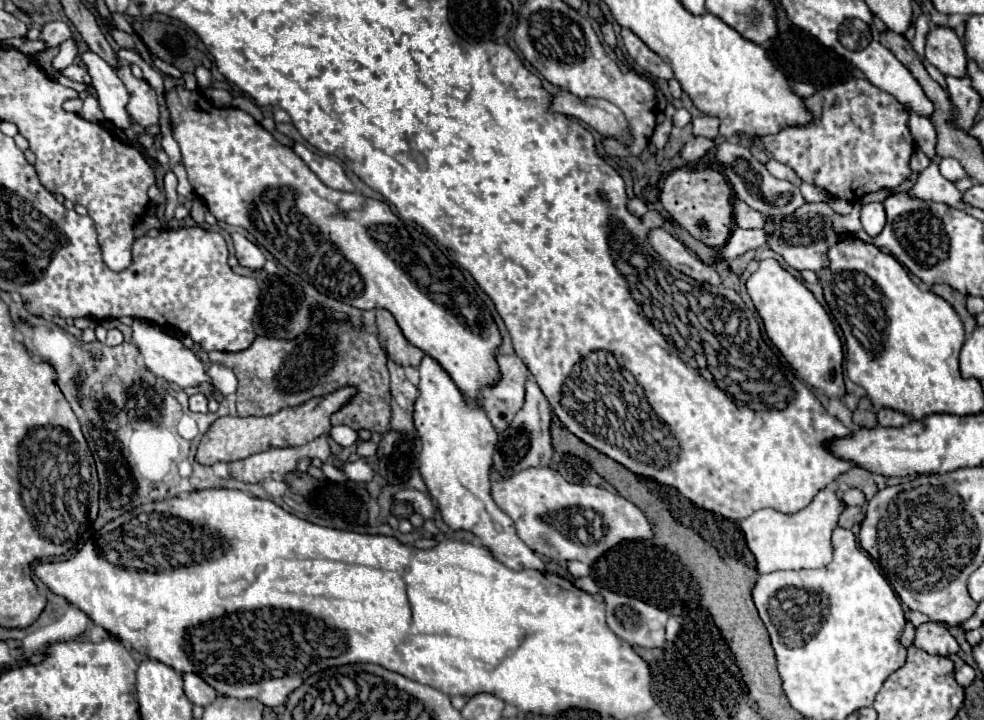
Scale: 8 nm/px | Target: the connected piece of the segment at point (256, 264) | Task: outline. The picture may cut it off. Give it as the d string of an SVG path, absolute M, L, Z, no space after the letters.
M238 232L232 234L232 240L234 240L234 248L236 248L236 258L242 266L252 268L252 270L258 270L264 266L266 256L257 244L248 240L246 236L238 234Z

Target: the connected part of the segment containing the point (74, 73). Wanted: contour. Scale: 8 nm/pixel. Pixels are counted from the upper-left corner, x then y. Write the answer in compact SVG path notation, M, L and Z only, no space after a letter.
M72 64L72 66L64 68L64 70L62 70L62 74L64 74L68 80L90 84L90 74L88 74L88 68L86 68L84 64Z

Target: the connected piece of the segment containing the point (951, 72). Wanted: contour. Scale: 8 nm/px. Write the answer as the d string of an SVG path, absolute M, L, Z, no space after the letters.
M934 26L926 34L926 60L944 76L966 76L966 52L956 32L948 26Z

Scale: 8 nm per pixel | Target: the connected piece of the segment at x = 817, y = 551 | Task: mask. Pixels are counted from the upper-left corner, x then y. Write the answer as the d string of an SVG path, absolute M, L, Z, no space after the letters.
M824 488L814 500L796 514L782 514L772 508L764 508L746 518L740 526L748 548L756 556L758 574L774 570L800 570L800 568L822 568L832 562L832 530L838 526L838 518L844 512L844 502L840 496Z

